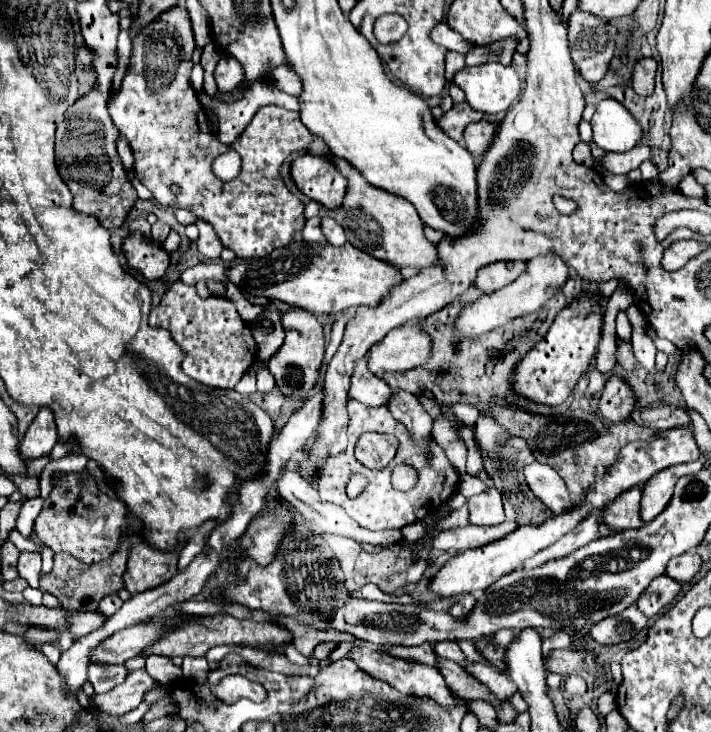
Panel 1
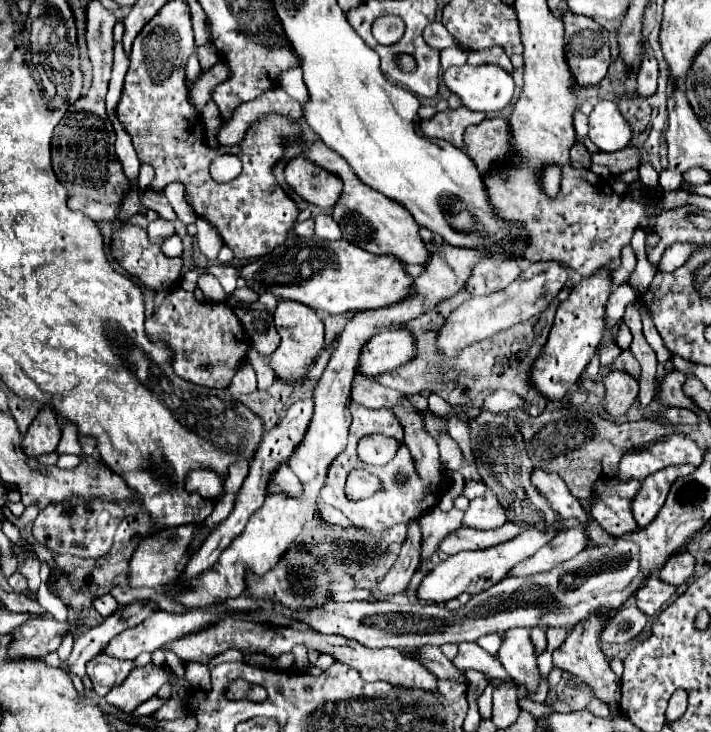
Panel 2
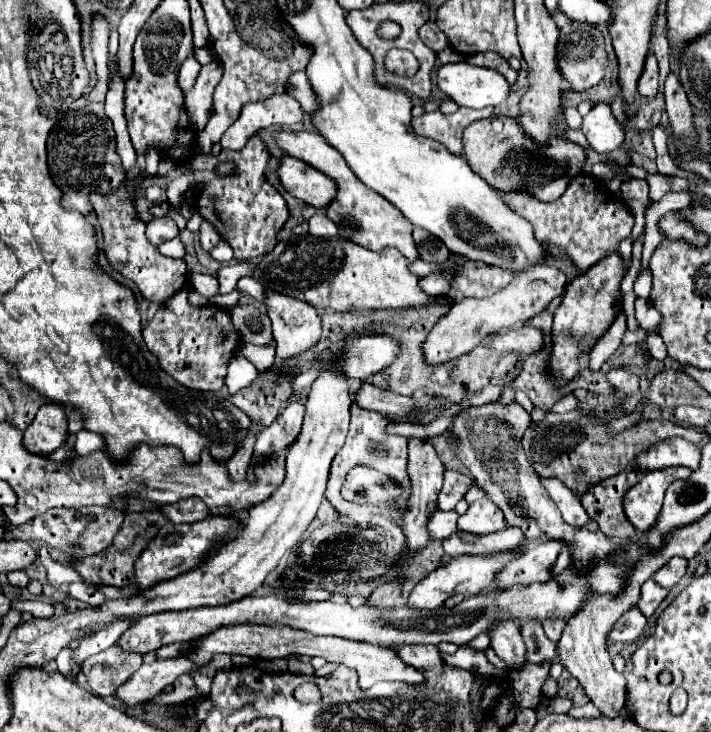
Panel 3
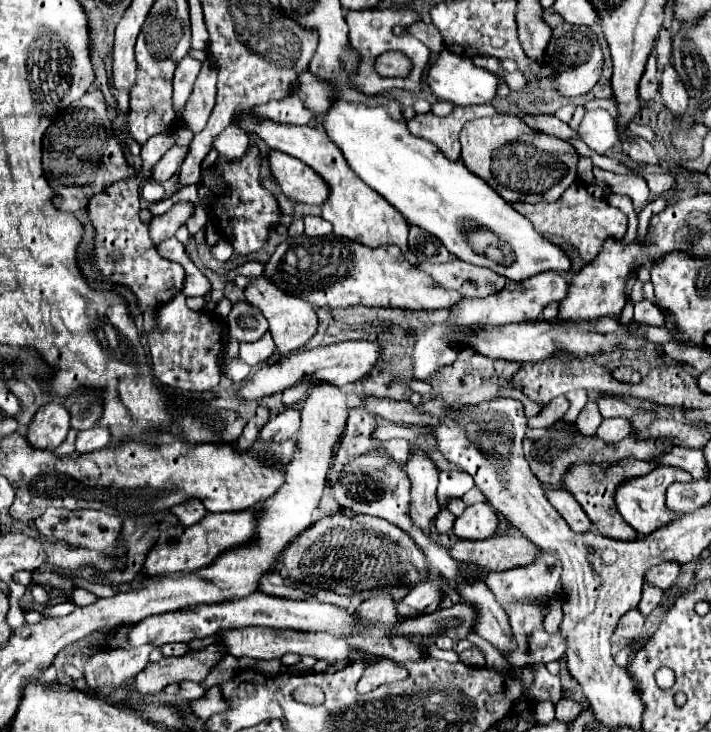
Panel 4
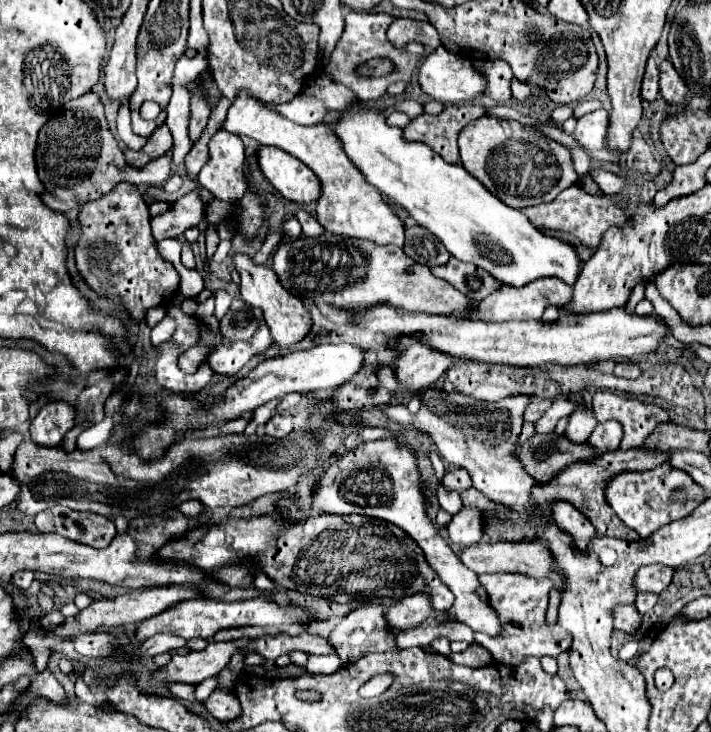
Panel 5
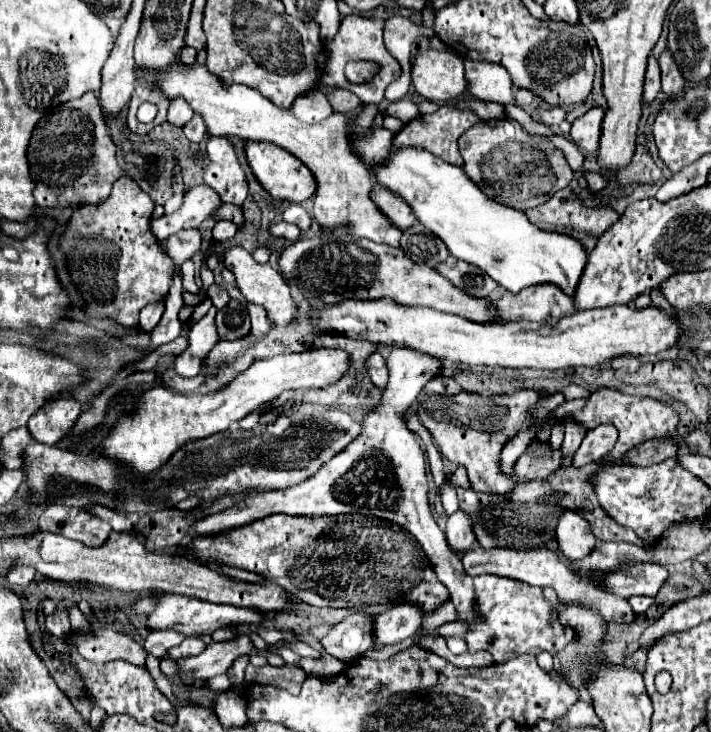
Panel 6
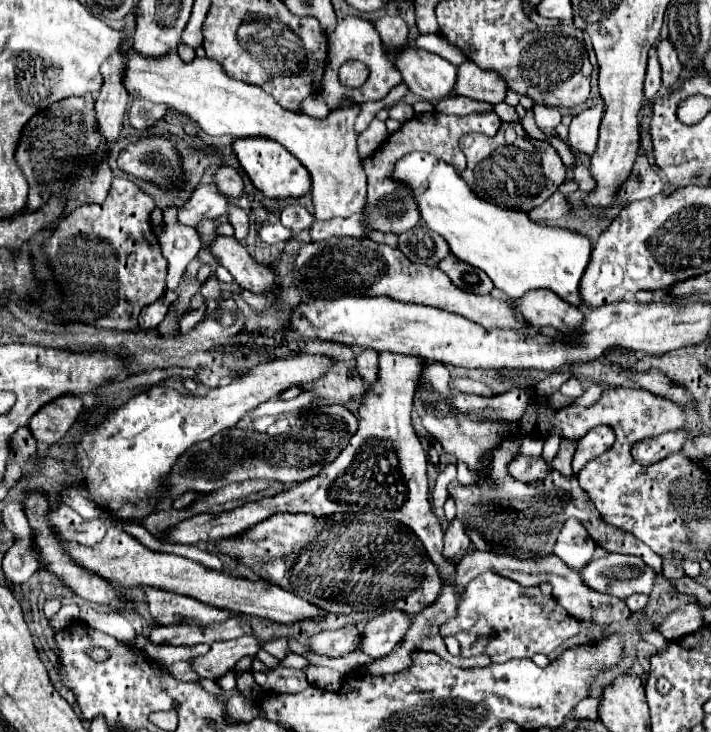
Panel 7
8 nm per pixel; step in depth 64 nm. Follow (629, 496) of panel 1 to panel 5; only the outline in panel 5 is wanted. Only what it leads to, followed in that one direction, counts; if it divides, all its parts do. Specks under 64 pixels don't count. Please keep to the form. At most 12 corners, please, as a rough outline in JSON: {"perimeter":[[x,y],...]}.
{"perimeter":[[606,452],[566,466],[534,494],[572,502],[598,536],[640,540],[604,500],[606,480],[672,454]]}

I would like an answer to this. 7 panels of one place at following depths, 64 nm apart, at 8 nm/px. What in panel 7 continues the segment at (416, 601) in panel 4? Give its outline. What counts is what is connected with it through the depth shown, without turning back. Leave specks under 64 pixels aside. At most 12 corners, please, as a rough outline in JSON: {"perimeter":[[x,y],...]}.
{"perimeter":[[398,610],[362,628],[358,652],[374,660],[390,654],[410,626]]}

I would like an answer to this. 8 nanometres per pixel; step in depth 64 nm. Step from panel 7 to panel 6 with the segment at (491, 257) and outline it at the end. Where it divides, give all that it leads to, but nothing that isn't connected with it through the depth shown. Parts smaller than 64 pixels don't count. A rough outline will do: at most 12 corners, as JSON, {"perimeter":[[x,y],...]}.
{"perimeter":[[352,126],[356,152],[452,256],[512,294],[574,296],[582,242],[496,204],[428,150]]}

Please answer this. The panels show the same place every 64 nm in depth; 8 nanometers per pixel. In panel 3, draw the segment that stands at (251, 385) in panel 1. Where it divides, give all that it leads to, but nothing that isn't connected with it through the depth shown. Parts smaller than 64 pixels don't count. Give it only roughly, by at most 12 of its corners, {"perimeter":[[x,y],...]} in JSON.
{"perimeter":[[240,349],[228,366],[226,386],[230,394],[250,386],[256,368]]}

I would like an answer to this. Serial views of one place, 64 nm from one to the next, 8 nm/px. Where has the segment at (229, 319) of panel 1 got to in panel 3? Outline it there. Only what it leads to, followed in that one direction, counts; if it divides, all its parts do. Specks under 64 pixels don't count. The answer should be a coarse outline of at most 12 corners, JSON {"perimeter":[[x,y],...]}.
{"perimeter":[[186,288],[142,336],[164,372],[223,387],[240,346],[230,314],[192,306]]}

